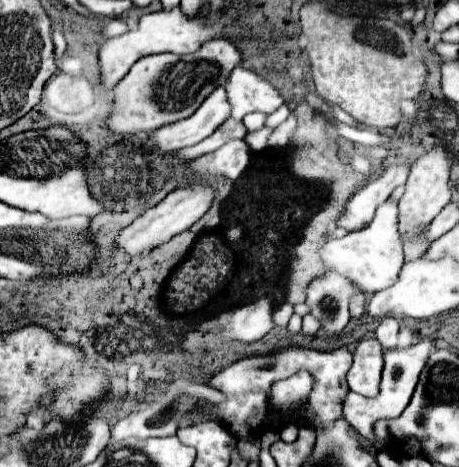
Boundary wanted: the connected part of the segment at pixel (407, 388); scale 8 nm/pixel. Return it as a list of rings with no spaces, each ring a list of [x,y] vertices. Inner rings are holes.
[[[424,339],[416,345],[410,345],[406,349],[386,349],[384,351],[384,371],[382,371],[382,383],[380,383],[380,393],[376,397],[362,397],[349,391],[343,403],[343,417],[354,429],[364,438],[375,444],[378,450],[385,448],[386,443],[374,436],[373,425],[381,419],[392,419],[398,417],[406,405],[410,403],[410,397],[414,393],[414,387],[418,383],[418,377],[430,357],[432,351],[432,341]]]

